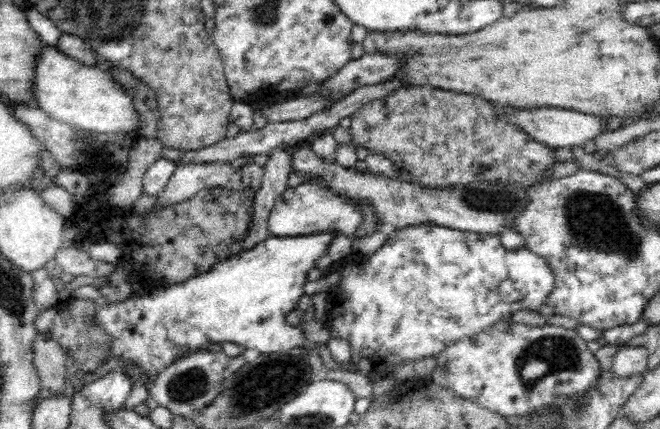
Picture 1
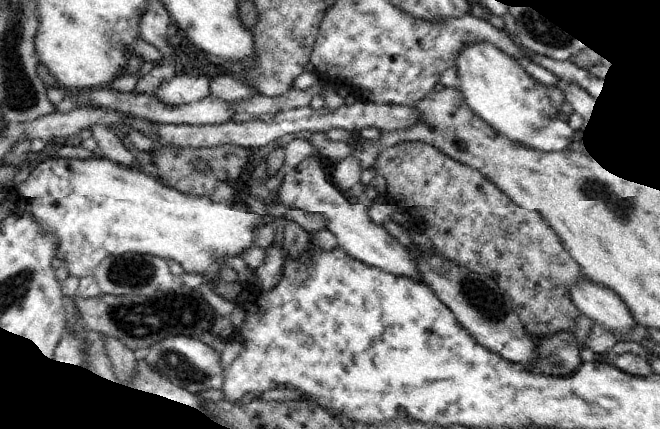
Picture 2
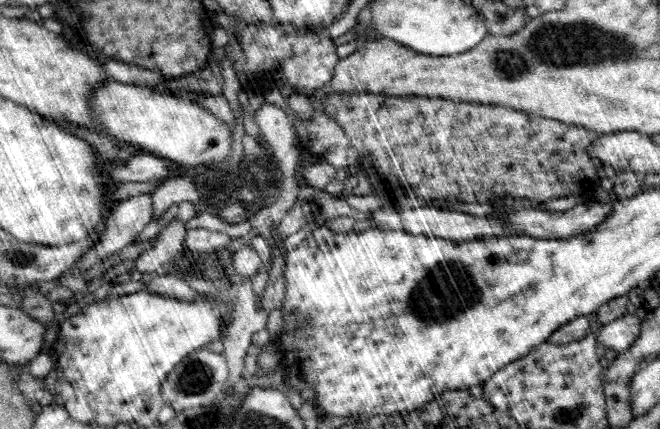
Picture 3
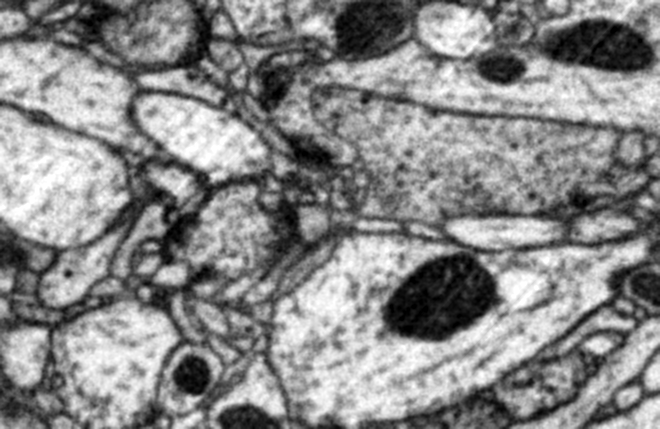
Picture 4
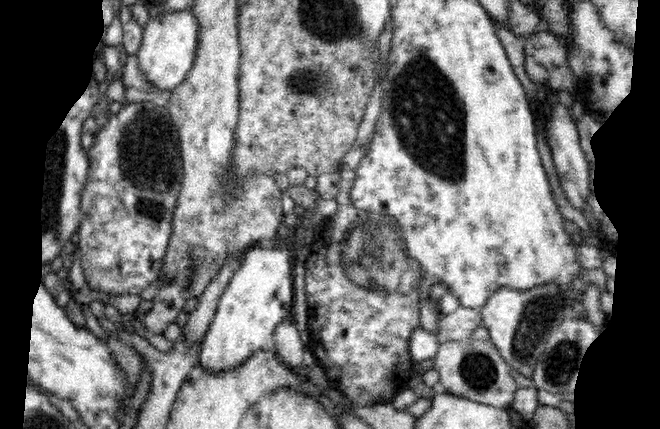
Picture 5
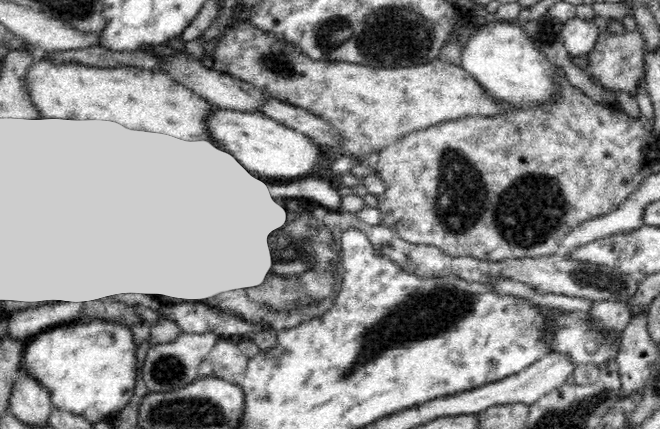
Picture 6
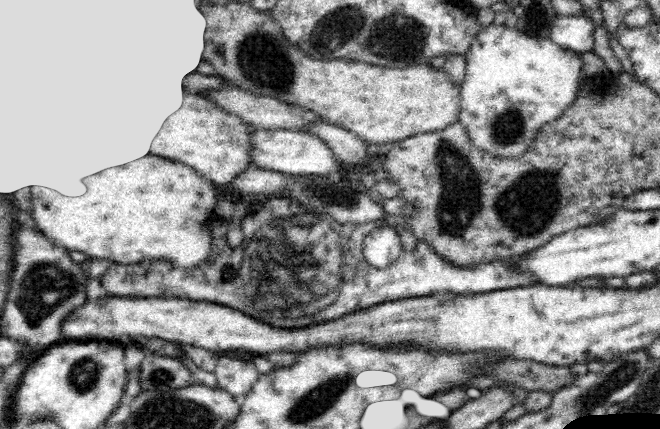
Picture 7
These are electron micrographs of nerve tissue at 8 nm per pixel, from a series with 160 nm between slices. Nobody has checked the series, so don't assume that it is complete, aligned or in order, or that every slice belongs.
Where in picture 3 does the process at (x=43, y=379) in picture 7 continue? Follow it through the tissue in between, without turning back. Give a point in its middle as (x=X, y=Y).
(x=109, y=363)

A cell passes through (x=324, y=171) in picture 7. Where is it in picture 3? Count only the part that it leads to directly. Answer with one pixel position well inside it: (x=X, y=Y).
(x=175, y=129)

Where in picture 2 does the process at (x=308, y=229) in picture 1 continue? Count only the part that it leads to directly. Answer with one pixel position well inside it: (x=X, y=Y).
(x=307, y=189)

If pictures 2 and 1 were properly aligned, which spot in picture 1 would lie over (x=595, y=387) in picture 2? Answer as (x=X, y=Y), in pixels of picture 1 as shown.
(x=640, y=210)

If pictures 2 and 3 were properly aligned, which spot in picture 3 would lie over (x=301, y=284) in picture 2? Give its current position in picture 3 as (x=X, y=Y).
(x=339, y=292)

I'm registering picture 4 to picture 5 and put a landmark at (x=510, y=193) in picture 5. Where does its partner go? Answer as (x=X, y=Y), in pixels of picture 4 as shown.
(x=366, y=392)

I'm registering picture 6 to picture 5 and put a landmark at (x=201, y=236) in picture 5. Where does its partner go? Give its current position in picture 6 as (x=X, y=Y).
(x=304, y=87)

